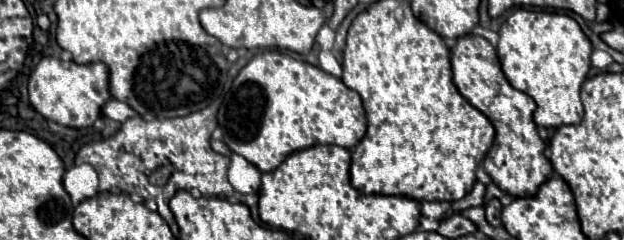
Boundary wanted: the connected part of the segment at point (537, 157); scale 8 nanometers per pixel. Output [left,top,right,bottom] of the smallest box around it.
[449,35,553,197]

